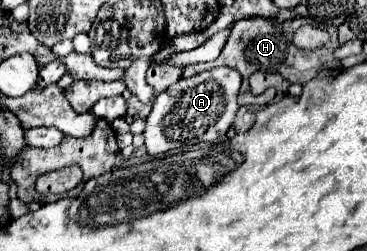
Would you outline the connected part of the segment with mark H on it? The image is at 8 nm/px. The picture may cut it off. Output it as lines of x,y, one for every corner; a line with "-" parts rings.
248,18
248,20
238,20
232,28
232,34
222,50
222,54
214,60
214,62
206,62
206,64
192,64
184,68
182,78
190,78
198,72
204,70
212,70
216,66
228,66
228,68
236,68
242,74
242,94
240,94
240,106
248,106
248,104
266,104
274,98
274,90
266,90
262,96
254,96
248,90
248,76
256,70
276,70
284,80
288,82
298,82
298,84
306,84
312,78
320,78
320,76
338,76
342,72
342,64
340,60
334,56
334,50
340,46
336,40
320,46
316,50
302,50
296,48
292,44
292,36
294,32
304,24
304,18
294,18
294,20
284,20
284,22
276,22
270,18

